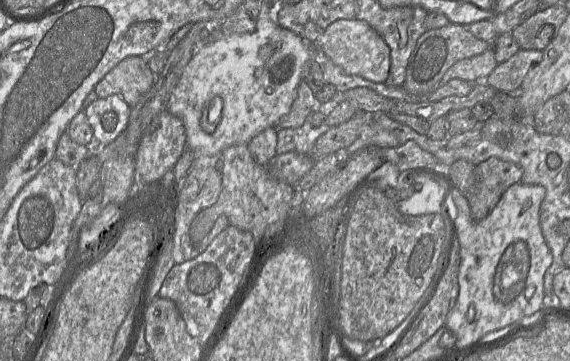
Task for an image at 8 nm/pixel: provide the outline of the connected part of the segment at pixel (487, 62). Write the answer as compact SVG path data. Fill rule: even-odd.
M490 47L479 55L456 62L444 74L440 85L446 84L451 79L463 79L469 82L484 82L496 68L497 64L494 49Z

